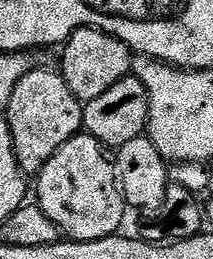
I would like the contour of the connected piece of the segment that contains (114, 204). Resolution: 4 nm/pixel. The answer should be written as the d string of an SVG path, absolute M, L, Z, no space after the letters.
M79 134L64 142L60 150L44 165L42 171L37 173L38 197L36 203L39 208L56 222L59 233L65 234L70 240L103 240L115 235L122 224L122 219L128 215L125 200L122 199L122 190L118 187L118 173L113 159L108 157L107 149L100 141L85 134Z

